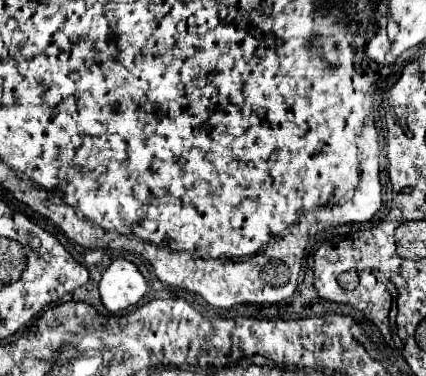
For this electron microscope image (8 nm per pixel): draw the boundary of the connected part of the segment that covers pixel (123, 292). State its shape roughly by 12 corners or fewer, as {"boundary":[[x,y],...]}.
{"boundary":[[115,260],[99,282],[103,306],[135,306],[147,282],[133,262]]}

